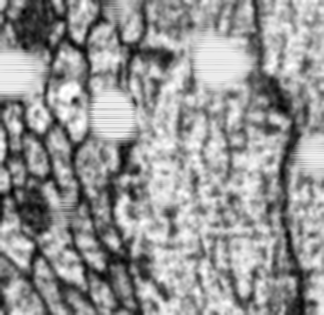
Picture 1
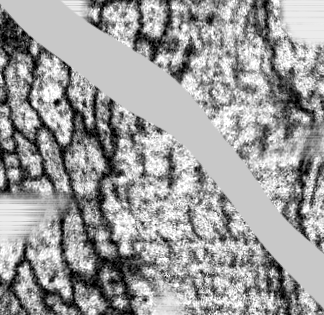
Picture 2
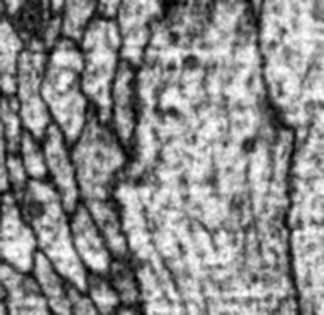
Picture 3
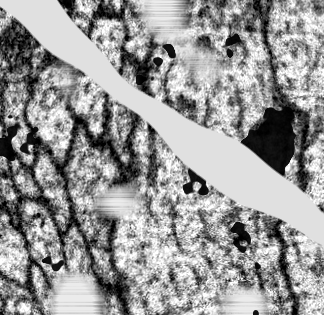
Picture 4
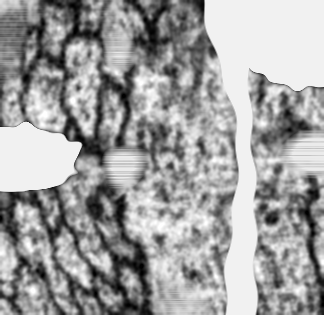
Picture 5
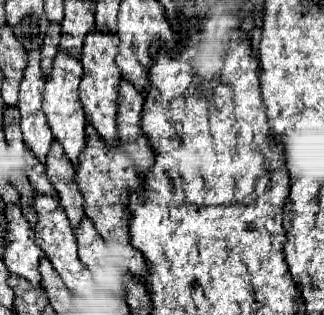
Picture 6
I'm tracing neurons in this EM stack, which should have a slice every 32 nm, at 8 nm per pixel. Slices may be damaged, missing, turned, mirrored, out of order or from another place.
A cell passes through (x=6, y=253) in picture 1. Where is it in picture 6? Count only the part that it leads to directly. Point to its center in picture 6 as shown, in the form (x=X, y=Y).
(x=23, y=255)

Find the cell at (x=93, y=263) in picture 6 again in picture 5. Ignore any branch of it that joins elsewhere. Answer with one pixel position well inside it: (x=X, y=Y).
(x=89, y=242)

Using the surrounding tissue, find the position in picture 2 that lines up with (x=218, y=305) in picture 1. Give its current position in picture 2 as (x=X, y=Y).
(x=208, y=300)

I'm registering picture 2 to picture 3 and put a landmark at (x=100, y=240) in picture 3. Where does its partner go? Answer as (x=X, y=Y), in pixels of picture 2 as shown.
(x=91, y=248)

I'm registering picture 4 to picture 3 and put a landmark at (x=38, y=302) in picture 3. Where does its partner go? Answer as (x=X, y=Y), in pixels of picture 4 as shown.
(x=32, y=311)

